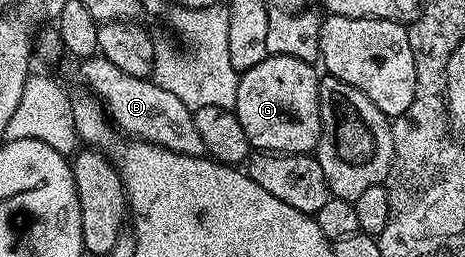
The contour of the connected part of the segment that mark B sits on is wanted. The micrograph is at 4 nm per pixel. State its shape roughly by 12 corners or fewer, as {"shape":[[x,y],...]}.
{"shape":[[99,55],[81,79],[121,134],[205,156],[193,110]]}

